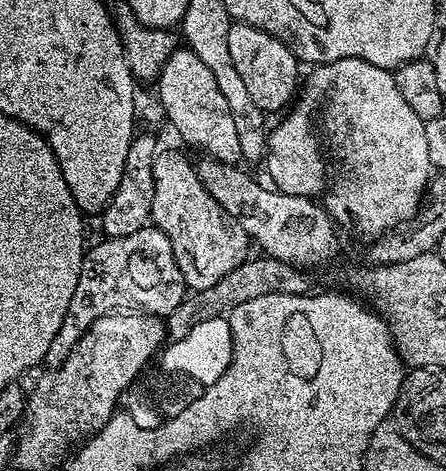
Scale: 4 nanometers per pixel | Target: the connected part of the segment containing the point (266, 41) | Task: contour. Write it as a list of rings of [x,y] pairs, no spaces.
[[[231,21],[228,28],[228,53],[232,56],[232,61],[236,64],[236,72],[240,72],[244,85],[248,88],[248,93],[252,95],[252,101],[261,110],[273,112],[273,110],[285,111],[287,107],[295,101],[300,90],[300,78],[298,82],[298,69],[300,63],[298,57],[289,50],[276,36],[264,32],[260,28],[252,28],[252,24]]]

